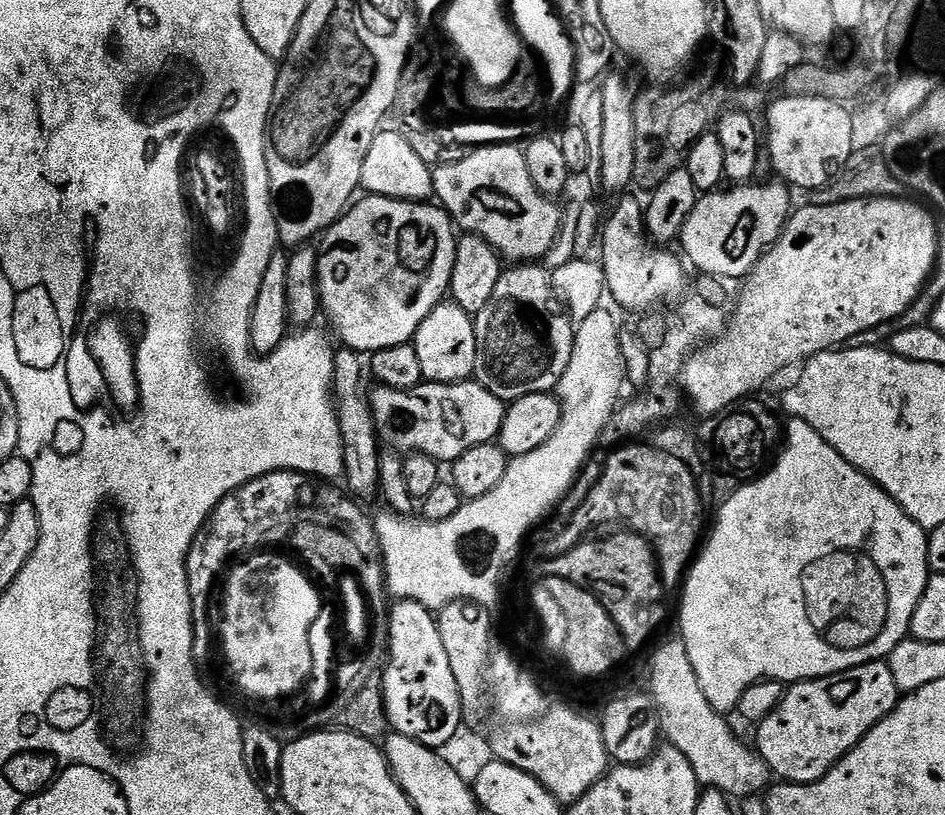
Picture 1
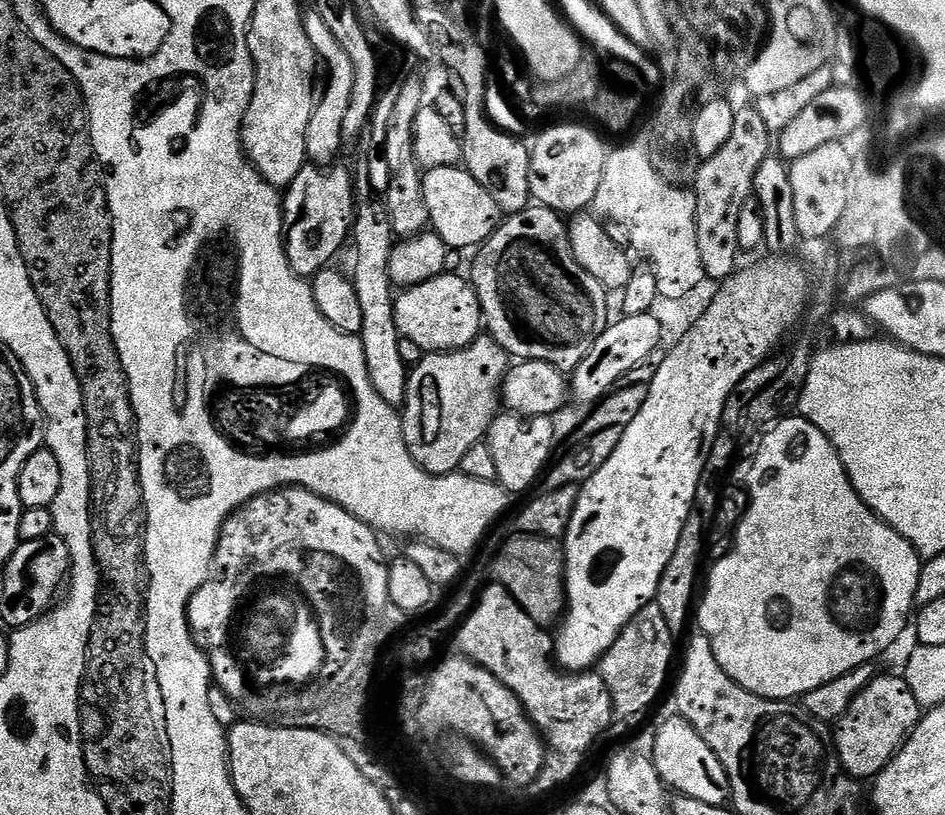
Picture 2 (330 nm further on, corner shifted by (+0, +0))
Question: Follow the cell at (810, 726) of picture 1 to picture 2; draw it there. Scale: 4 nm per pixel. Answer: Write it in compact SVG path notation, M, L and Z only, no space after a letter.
M878 674L850 702L846 714L834 725L836 758L847 775L871 781L896 756L909 734L916 729L922 709L903 675Z

